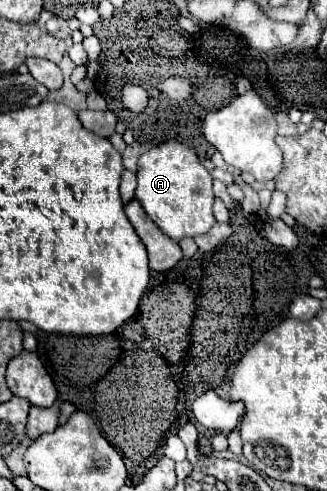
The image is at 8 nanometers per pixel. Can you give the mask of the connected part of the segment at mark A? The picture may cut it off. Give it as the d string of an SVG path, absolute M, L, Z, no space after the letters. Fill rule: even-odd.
M176 140L162 142L140 156L136 198L140 200L146 214L154 220L154 224L176 242L188 236L194 238L206 234L214 224L212 176L200 164L194 150Z

